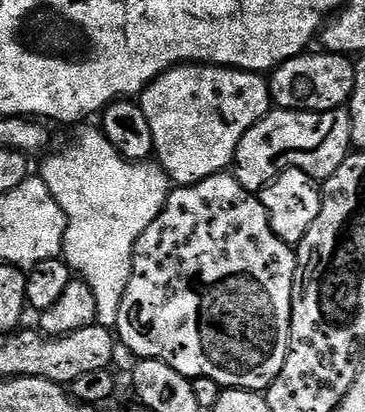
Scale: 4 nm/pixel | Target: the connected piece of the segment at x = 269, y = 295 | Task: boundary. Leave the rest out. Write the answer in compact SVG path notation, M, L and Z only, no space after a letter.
M222 172L207 180L199 180L194 186L177 186L170 193L165 206L151 220L147 232L139 236L133 249L133 267L127 284L127 292L123 292L123 300L119 304L119 320L115 327L116 337L120 345L138 359L154 358L163 360L163 364L171 364L175 372L188 378L210 378L222 388L243 388L264 392L279 376L289 351L289 333L291 332L291 312L293 311L293 278L297 275L297 256L294 247L287 245L275 232L269 223L267 212L263 208L260 197L254 191L243 188L232 173Z

